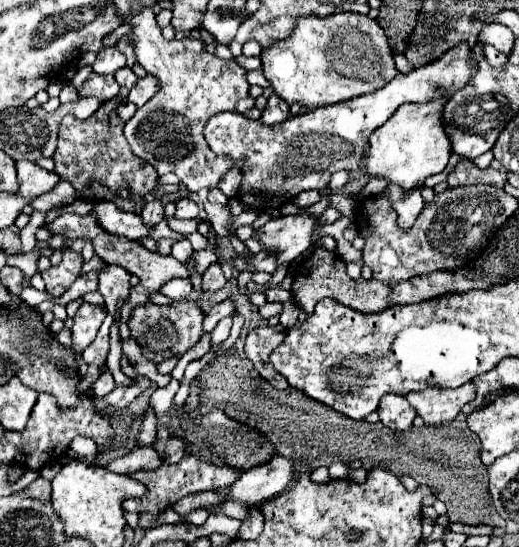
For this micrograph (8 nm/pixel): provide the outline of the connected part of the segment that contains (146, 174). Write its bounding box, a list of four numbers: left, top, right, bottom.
[53,98,157,212]

